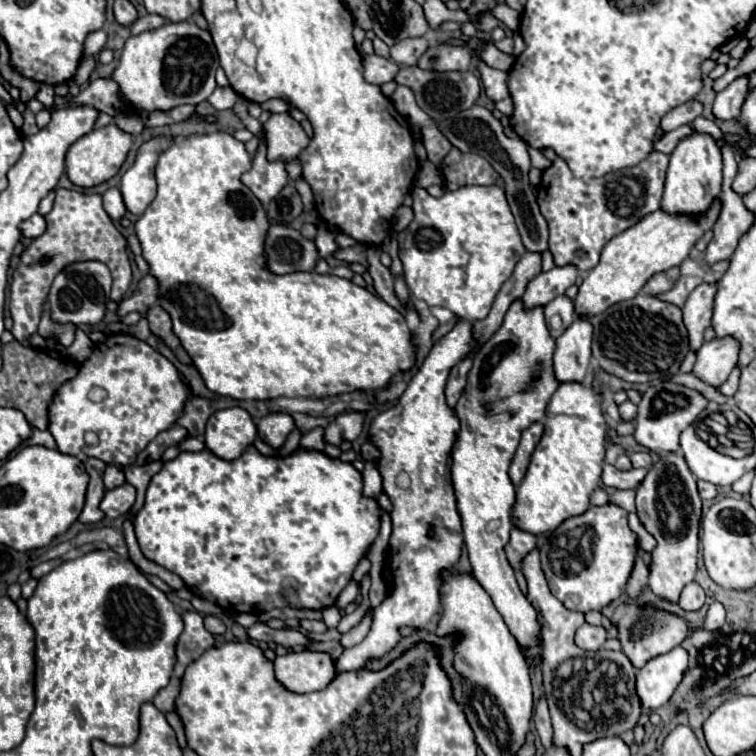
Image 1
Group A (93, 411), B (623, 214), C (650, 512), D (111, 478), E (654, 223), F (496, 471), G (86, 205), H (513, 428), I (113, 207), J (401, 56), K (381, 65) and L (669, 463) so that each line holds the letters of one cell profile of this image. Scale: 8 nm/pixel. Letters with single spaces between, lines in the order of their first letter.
A
B
C L
D
E
F H
G
I
J
K

